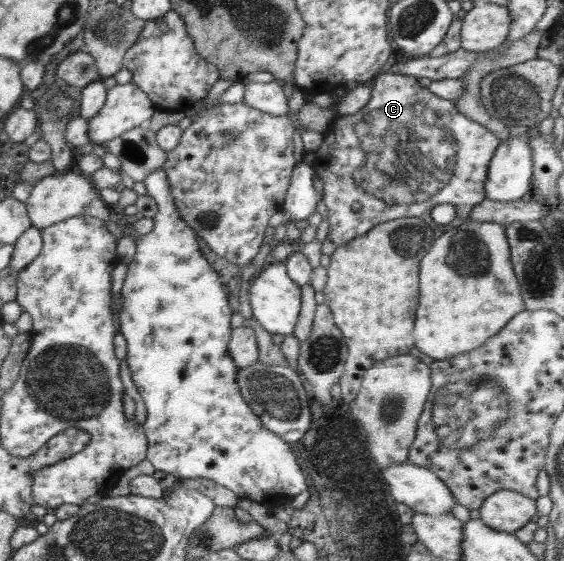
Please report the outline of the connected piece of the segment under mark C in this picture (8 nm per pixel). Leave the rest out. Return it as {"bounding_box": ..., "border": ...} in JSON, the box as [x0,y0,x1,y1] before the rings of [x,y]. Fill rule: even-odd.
{"bounding_box":[311,68,502,247],"border":[[[389,68],[382,70],[376,75],[369,85],[371,87],[370,101],[357,114],[338,115],[335,118],[329,131],[324,134],[324,142],[322,142],[322,145],[315,151],[316,156],[314,156],[314,160],[312,160],[311,166],[315,174],[324,183],[324,193],[321,199],[322,202],[326,204],[328,210],[328,224],[330,225],[329,240],[335,247],[343,246],[344,243],[351,242],[354,238],[367,234],[374,226],[377,226],[377,224],[396,220],[398,217],[416,217],[422,219],[429,224],[429,228],[432,231],[440,231],[442,233],[457,228],[460,222],[468,221],[470,219],[470,210],[472,210],[474,206],[478,206],[482,200],[486,199],[484,186],[486,179],[488,179],[488,166],[495,154],[497,146],[500,145],[502,141],[490,132],[488,128],[481,126],[478,122],[460,113],[459,109],[455,106],[455,102],[439,98],[436,94],[433,94],[428,89],[426,82],[420,80],[418,77],[390,72]],[[438,204],[452,204],[452,206],[456,208],[456,217],[454,217],[454,220],[452,220],[450,224],[439,226],[432,220],[430,210],[432,210],[434,206],[438,206]]]}

